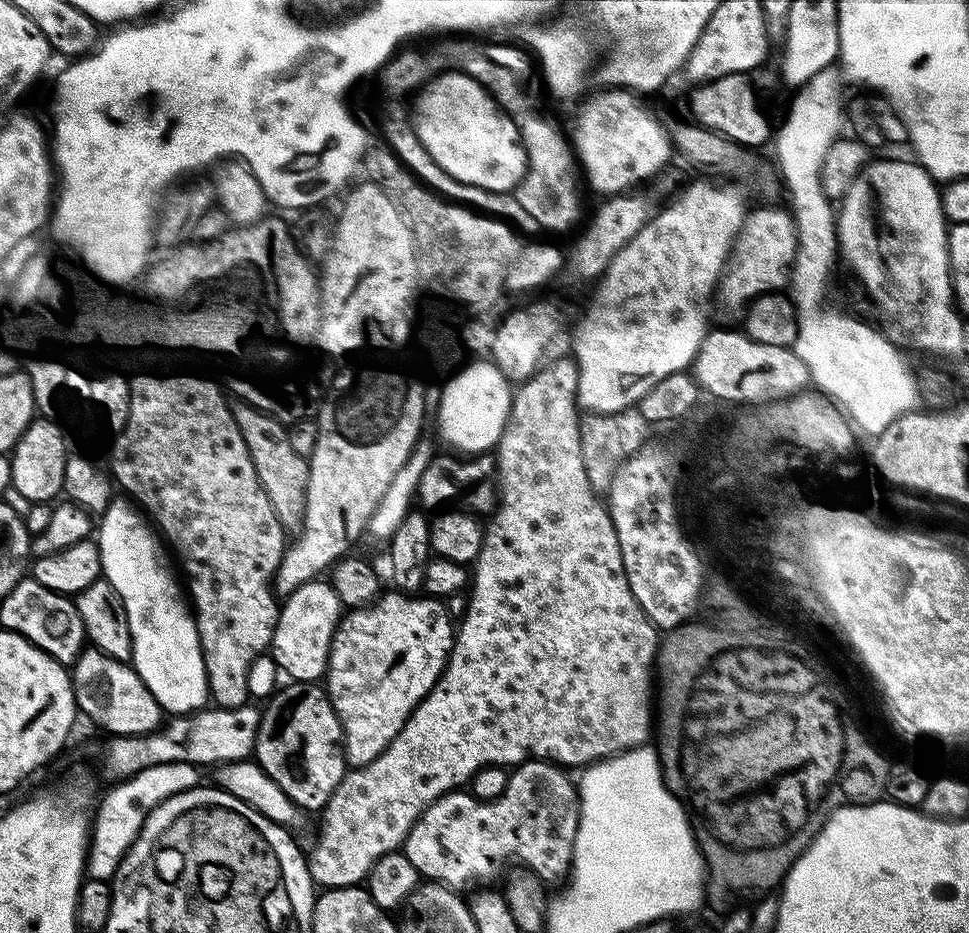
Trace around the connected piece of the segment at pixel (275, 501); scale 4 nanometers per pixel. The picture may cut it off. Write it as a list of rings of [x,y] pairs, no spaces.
[[[236,402],[231,405],[232,417],[246,442],[250,462],[258,474],[258,482],[270,498],[270,506],[285,530],[296,530],[304,520],[304,509],[308,507],[308,461],[292,445],[285,425],[275,417],[260,412],[246,403]]]

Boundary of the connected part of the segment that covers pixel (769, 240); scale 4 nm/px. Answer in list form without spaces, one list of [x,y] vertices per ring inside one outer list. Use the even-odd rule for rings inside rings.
[[[785,208],[749,211],[744,230],[738,238],[734,263],[727,269],[722,286],[730,307],[740,308],[751,300],[756,302],[771,293],[779,293],[787,289],[784,287],[793,279],[794,265],[800,255],[800,232],[796,228],[795,215]]]

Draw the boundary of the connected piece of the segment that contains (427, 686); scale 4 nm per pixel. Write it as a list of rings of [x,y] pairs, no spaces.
[[[389,591],[371,604],[345,611],[341,615],[328,655],[326,691],[340,719],[345,761],[352,768],[374,762],[374,758],[378,758],[378,754],[390,746],[412,711],[427,698],[444,672],[455,640],[454,620],[452,624],[447,608],[442,605],[445,603],[424,594]]]

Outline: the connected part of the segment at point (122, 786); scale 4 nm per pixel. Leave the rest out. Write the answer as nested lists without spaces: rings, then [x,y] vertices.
[[[175,760],[165,764],[155,764],[113,783],[116,785],[105,794],[100,809],[98,809],[98,804],[94,812],[94,819],[90,824],[90,843],[86,861],[87,875],[94,880],[111,881],[118,866],[124,861],[128,849],[140,835],[140,827],[143,826],[144,819],[164,800],[197,787],[201,783],[200,772],[201,769],[195,764]]]

